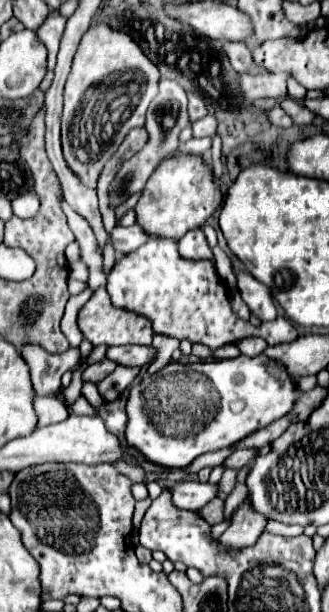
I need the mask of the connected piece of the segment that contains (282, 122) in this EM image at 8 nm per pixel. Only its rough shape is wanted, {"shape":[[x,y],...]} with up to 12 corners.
{"shape":[[280,108],[268,112],[270,122],[282,128],[292,126],[292,118]]}

